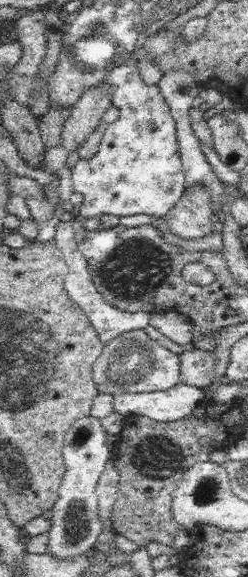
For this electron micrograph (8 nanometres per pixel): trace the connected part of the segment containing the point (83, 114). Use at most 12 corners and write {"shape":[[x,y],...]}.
{"shape":[[109,82],[85,89],[71,106],[60,145],[78,151],[113,102]]}

